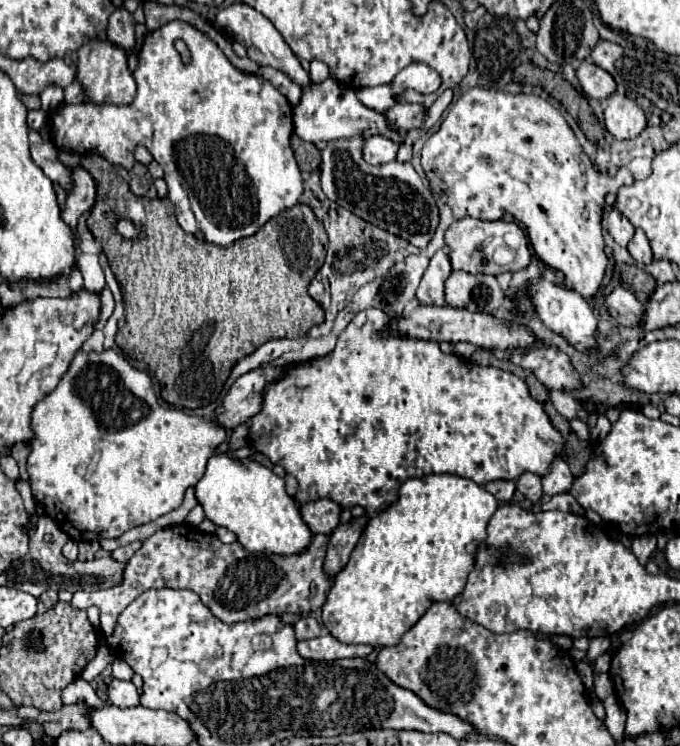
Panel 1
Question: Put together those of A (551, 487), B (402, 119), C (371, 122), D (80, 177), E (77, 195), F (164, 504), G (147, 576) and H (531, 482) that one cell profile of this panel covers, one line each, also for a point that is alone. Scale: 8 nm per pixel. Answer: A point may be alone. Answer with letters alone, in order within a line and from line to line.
A
B
C
D E
F
G
H

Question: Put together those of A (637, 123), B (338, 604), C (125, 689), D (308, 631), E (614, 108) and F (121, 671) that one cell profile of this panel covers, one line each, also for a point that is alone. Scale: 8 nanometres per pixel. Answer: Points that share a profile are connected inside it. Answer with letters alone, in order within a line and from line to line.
A E
B
C
D
F

